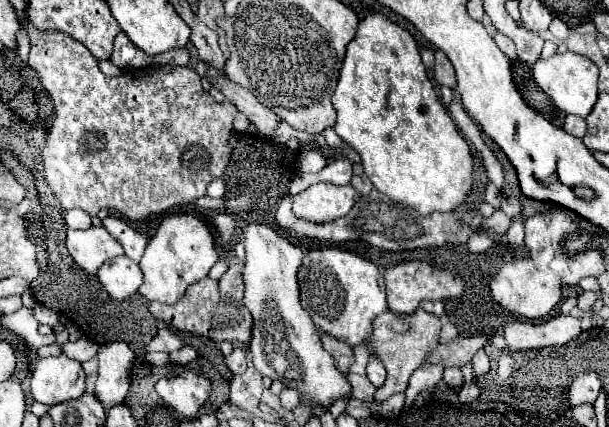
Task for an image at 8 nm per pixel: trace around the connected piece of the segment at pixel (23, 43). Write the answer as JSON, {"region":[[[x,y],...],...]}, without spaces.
{"region":[[[22,27],[17,32],[16,40],[17,40],[17,52],[19,52],[19,56],[21,56],[23,60],[28,60],[29,48],[31,48],[31,44],[29,44],[29,37],[24,27]]]}

